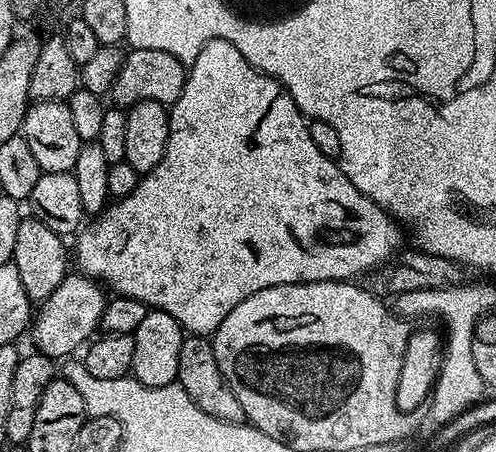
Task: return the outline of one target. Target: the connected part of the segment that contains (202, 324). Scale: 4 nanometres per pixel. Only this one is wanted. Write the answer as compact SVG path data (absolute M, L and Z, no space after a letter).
M214 38L204 42L197 60L190 63L185 88L179 99L169 107L169 113L169 144L165 148L165 156L161 156L161 164L142 175L137 188L133 188L129 196L112 201L100 214L94 215L90 219L91 226L89 222L78 231L75 246L73 242L73 262L79 265L76 266L78 273L95 279L112 295L141 300L150 309L169 312L169 316L173 316L173 320L177 320L188 335L210 336L215 333L221 320L225 320L225 316L229 316L229 312L241 304L241 300L249 300L249 296L265 288L292 286L298 282L355 280L358 274L366 275L375 267L390 263L400 253L399 245L403 242L400 223L376 202L369 200L369 196L361 193L353 180L345 176L336 159L325 156L317 149L313 136L309 136L308 119L297 108L293 96L289 96L287 89L276 78L253 68L253 64L249 64L249 60L245 60L245 56L241 56L241 52L237 52L229 40Z

